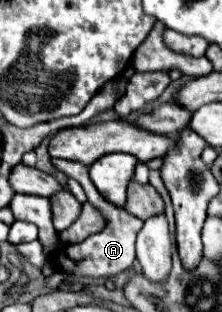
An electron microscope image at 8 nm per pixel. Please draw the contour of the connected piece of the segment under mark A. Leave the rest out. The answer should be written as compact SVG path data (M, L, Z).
M51 159L51 161L57 165L57 169L61 169L71 179L81 183L81 187L87 193L89 203L93 207L97 207L103 213L103 217L107 219L107 227L101 233L87 237L83 243L67 245L55 257L51 257L53 263L57 267L61 267L61 271L69 273L71 277L85 277L85 275L89 275L89 277L113 277L113 275L117 275L121 271L127 271L133 265L133 261L135 261L135 239L137 239L139 229L143 227L141 219L137 219L131 213L127 213L125 209L115 207L113 203L105 201L99 195L99 191L95 189L95 185L91 183L91 179L89 179L89 167L85 167L81 163L75 163L75 161L63 161L63 159Z

